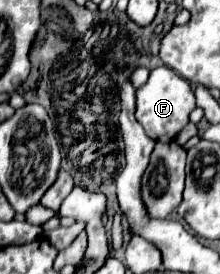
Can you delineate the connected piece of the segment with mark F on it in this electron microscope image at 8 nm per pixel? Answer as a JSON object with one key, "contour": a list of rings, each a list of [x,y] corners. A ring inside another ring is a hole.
{"contour":[[[162,65],[150,71],[148,81],[136,91],[136,119],[142,123],[146,135],[154,141],[174,139],[178,131],[188,123],[188,115],[194,109],[194,91],[186,79],[182,79],[176,71]]]}

